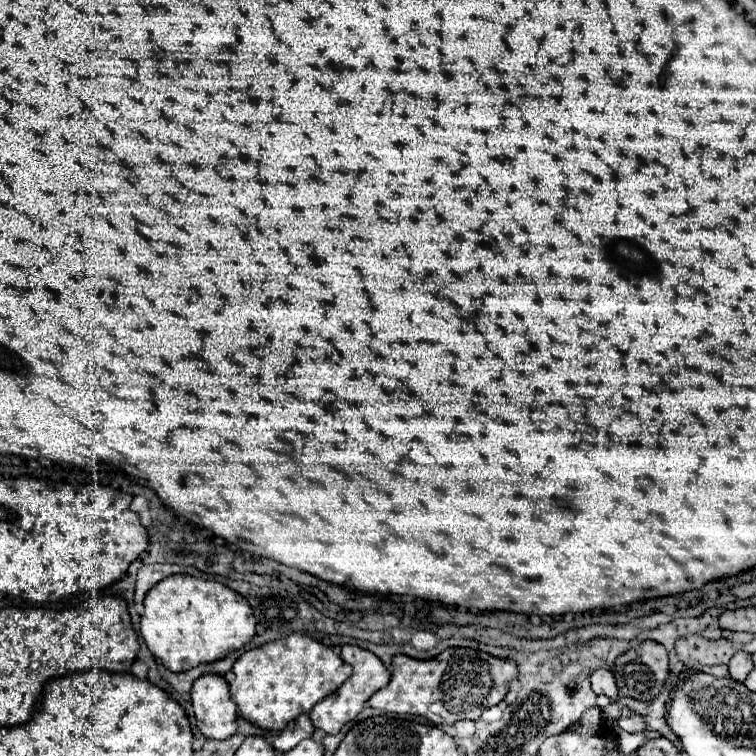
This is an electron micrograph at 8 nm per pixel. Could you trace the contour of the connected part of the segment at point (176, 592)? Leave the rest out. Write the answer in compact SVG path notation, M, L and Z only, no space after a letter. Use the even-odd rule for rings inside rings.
M176 574L160 580L144 598L144 614L140 620L140 634L148 644L148 650L172 672L190 670L202 662L214 662L230 656L232 652L242 650L256 634L256 620L252 616L250 604L244 596L232 588L214 582L202 580L188 574Z

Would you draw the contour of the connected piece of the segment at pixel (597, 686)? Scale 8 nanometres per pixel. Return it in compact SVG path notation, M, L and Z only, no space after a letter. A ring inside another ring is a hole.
M596 670L592 676L590 676L590 680L592 680L592 690L596 692L596 694L606 694L606 696L610 696L612 700L616 700L618 698L618 688L616 688L616 684L614 684L614 676L612 676L612 672L610 670Z

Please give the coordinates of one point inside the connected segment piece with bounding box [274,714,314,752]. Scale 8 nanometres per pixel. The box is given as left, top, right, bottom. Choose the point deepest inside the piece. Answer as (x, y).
(301, 728)

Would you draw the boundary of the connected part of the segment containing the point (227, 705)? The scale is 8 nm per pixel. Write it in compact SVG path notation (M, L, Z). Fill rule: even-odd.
M218 674L200 676L192 690L192 706L198 730L212 740L230 738L238 730L238 710L230 698L228 682Z

